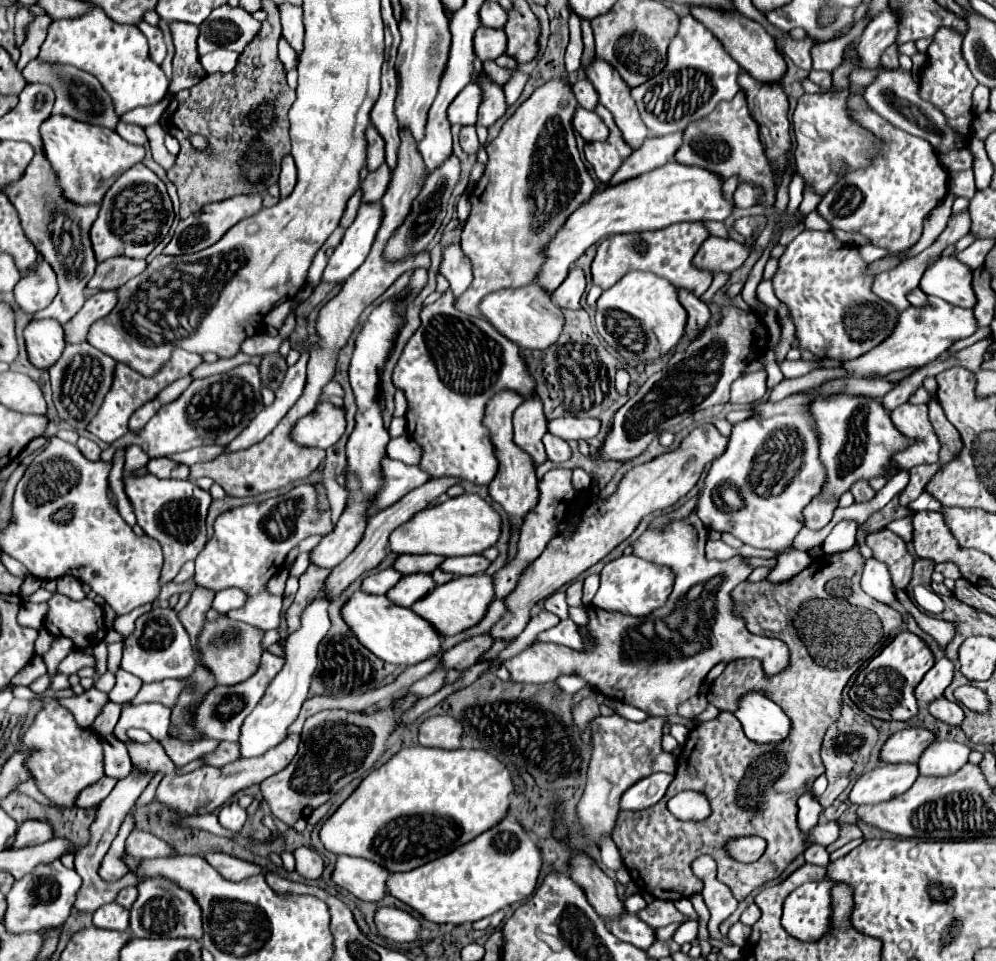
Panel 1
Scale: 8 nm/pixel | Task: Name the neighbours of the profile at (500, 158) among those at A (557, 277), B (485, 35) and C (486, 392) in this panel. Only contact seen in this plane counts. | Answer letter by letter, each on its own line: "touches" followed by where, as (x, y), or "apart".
A: touches (562, 223)
B: apart
C: touches (463, 311)

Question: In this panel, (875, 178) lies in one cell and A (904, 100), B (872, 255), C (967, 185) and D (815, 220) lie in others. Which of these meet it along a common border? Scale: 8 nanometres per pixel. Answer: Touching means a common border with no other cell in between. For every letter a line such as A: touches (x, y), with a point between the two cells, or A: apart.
A: touches (896, 126)
B: touches (881, 246)
C: touches (948, 182)
D: touches (823, 218)

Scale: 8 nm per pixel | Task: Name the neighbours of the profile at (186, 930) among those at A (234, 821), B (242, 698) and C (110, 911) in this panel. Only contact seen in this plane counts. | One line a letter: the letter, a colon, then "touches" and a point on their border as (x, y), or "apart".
A: apart
B: apart
C: touches (128, 920)

